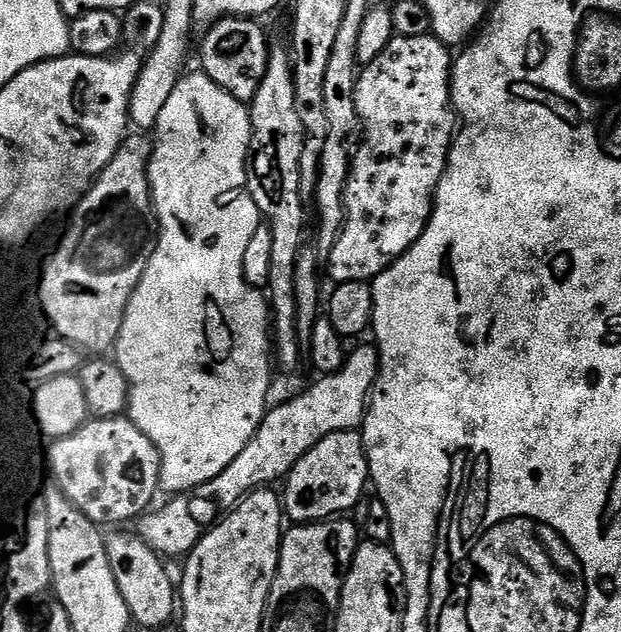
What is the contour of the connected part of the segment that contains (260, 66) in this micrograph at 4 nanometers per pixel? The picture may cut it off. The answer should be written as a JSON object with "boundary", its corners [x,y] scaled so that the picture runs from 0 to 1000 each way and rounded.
{"boundary":[[[367,25],[346,32],[330,46],[332,59],[325,63],[324,112],[332,116],[341,130],[348,130],[374,155],[401,161],[409,157],[412,142],[419,142],[419,130],[432,111],[432,92],[436,71],[428,70],[428,51],[417,33],[409,28]]]}

